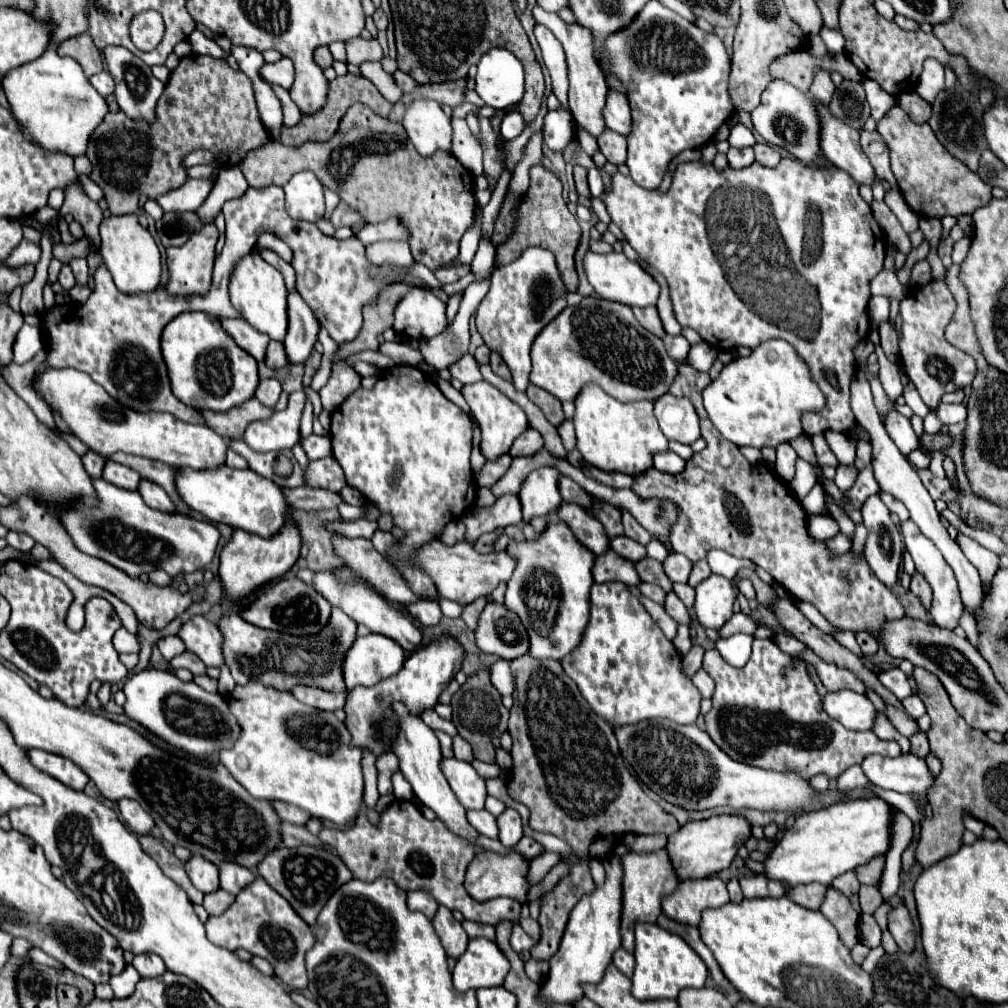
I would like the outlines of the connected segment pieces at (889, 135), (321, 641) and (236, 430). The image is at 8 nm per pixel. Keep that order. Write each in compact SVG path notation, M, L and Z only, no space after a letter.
M893 107L889 113L877 123L877 133L885 139L891 149L891 171L897 179L899 191L907 205L923 217L945 217L945 215L971 215L977 207L989 203L991 187L981 181L981 177L957 159L953 159L945 147L937 141L929 125L917 125L911 117L901 109Z
M333 609L329 625L319 635L311 637L289 637L285 633L265 631L249 625L239 615L223 615L217 627L223 635L223 659L235 683L245 685L249 681L259 681L275 689L313 685L327 691L345 691L345 683L341 683L341 657L345 657L345 649L349 649L357 637L357 623L339 609Z
M249 399L243 405L237 405L225 413L211 409L197 409L205 425L225 439L243 439L243 433L249 423L271 417L273 409L261 405L257 399Z

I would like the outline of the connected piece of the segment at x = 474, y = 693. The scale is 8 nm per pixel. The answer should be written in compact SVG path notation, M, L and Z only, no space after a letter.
M479 669L471 677L467 677L465 685L459 687L459 691L451 699L453 707L453 725L457 727L459 735L473 747L473 757L485 763L495 763L495 747L491 745L491 737L501 735L507 731L507 719L509 711L501 703L501 695L489 681L489 673L485 669Z

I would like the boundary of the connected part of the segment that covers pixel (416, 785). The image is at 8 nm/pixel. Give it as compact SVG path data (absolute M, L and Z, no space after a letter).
M393 701L391 705L395 717L397 717L397 737L393 739L393 751L399 757L399 769L403 771L403 775L407 777L407 781L413 787L413 793L419 797L419 801L427 807L431 807L437 817L459 837L465 837L469 841L473 841L475 849L479 851L481 847L477 845L477 831L465 821L465 807L457 801L457 797L453 795L453 791L449 789L449 783L445 781L445 775L441 773L439 761L441 761L441 749L439 749L439 741L433 733L433 729L429 729L421 717L413 715L405 703L401 701Z

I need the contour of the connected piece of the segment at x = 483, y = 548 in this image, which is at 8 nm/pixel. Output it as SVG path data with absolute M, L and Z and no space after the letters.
M497 529L497 531L493 531L493 533L481 535L473 547L475 547L477 551L481 551L481 553L493 553L493 545L495 545L495 539L499 539L501 535L503 535L503 529Z

